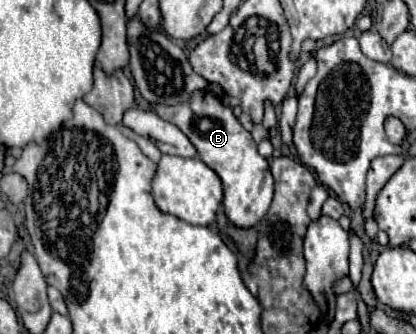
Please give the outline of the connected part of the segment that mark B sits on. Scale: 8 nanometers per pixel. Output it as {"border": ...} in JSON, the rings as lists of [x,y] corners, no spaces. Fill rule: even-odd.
{"border":[[[207,90],[193,92],[193,100],[189,100],[189,104],[151,104],[151,110],[163,120],[175,124],[191,140],[197,156],[217,172],[225,190],[223,206],[227,218],[241,228],[255,226],[269,210],[269,204],[273,200],[273,176],[267,160],[257,152],[257,142],[239,124],[233,110]]]}

